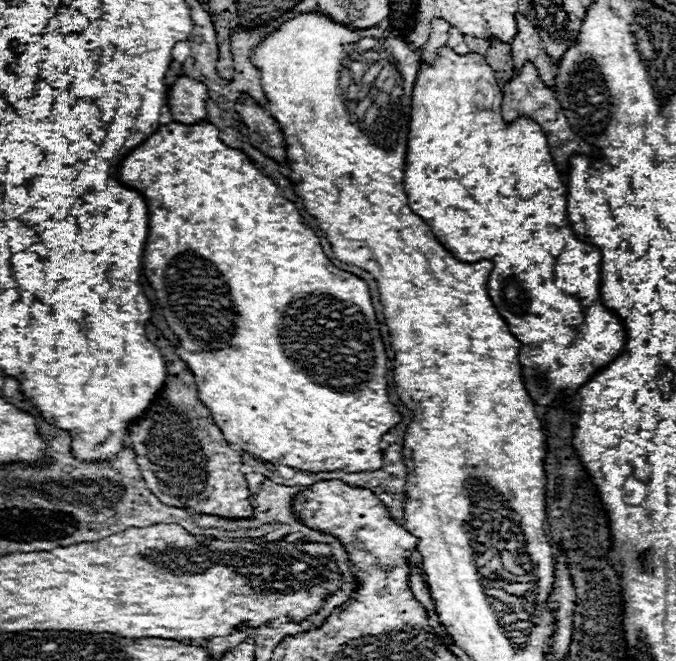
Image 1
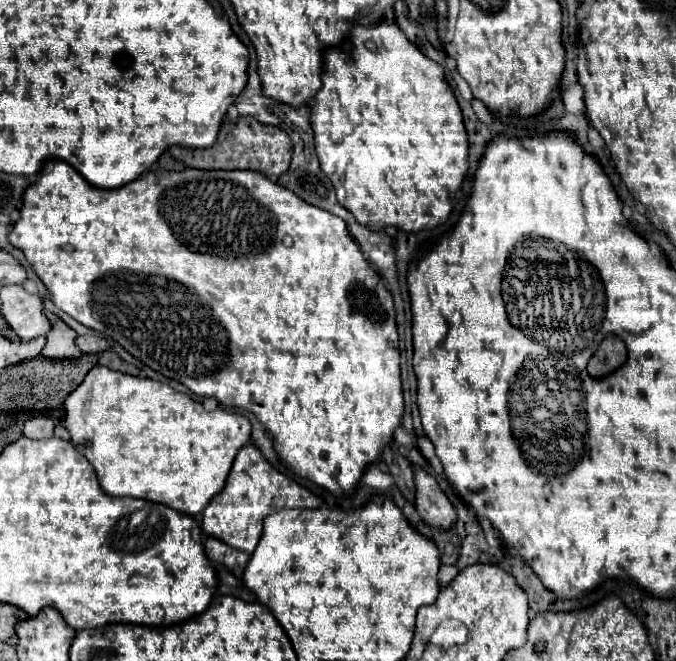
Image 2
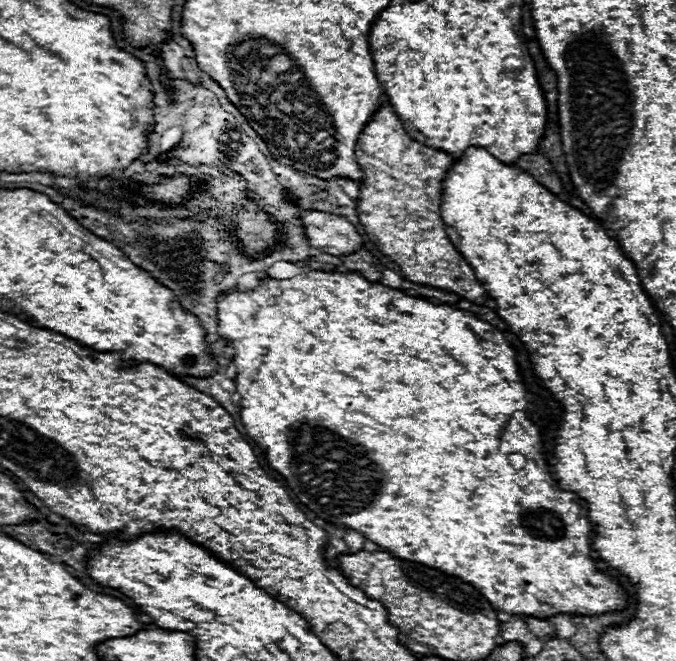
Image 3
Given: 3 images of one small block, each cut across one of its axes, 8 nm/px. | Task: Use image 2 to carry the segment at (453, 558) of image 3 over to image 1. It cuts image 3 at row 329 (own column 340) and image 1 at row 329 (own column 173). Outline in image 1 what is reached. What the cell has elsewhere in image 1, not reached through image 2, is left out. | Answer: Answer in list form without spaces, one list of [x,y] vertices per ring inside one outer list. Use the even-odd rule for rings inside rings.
[[[210,122],[162,124],[150,138],[146,138],[140,146],[130,150],[128,156],[124,156],[124,160],[118,164],[116,174],[122,184],[138,190],[148,202],[150,230],[144,248],[144,258],[142,258],[144,274],[156,292],[156,298],[164,310],[164,318],[168,326],[174,330],[174,334],[180,340],[176,354],[184,360],[190,372],[194,372],[198,398],[210,410],[224,438],[230,444],[238,444],[244,452],[250,452],[254,458],[266,462],[276,460],[280,464],[298,470],[308,470],[308,472],[334,472],[334,470],[366,472],[366,470],[380,468],[382,466],[380,436],[390,428],[394,428],[402,420],[402,416],[388,400],[388,382],[384,376],[386,374],[384,368],[388,370],[388,366],[384,366],[388,358],[378,330],[372,298],[364,280],[336,268],[328,260],[328,256],[322,252],[320,238],[310,228],[304,226],[302,216],[296,210],[296,204],[286,200],[280,188],[276,186],[276,182],[264,176],[244,152],[226,146],[218,138],[218,128]]]

